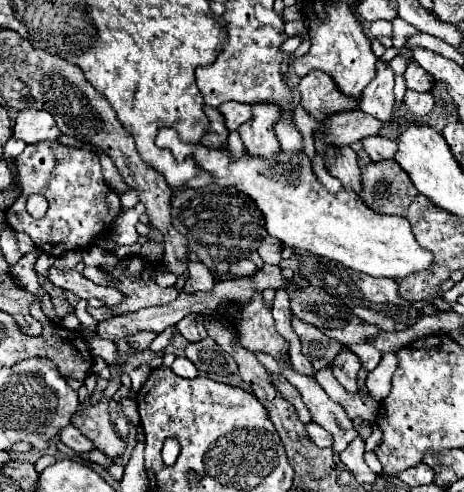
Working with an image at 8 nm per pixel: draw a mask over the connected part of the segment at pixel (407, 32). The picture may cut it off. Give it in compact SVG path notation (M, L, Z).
M396 17L392 23L394 23L394 39L392 39L394 41L394 47L398 49L398 55L410 59L410 51L406 51L402 45L406 41L406 37L418 33L418 29L414 29L412 25L402 25L402 19L400 17Z

